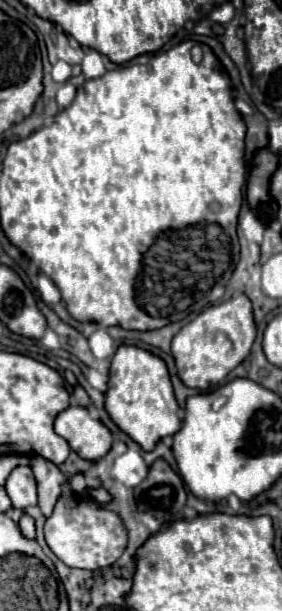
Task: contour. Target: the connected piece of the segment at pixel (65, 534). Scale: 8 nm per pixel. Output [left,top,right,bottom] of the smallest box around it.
[44,499,128,569]

